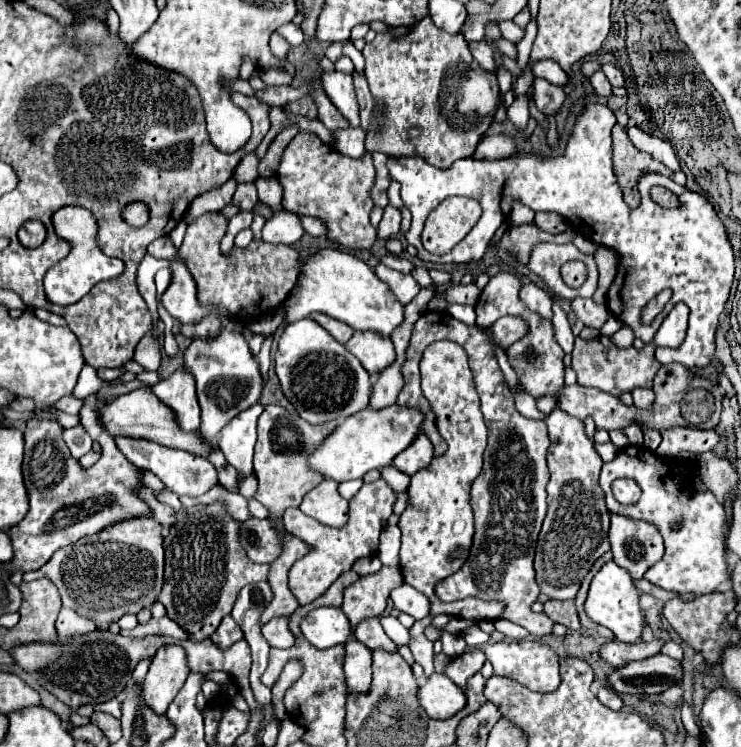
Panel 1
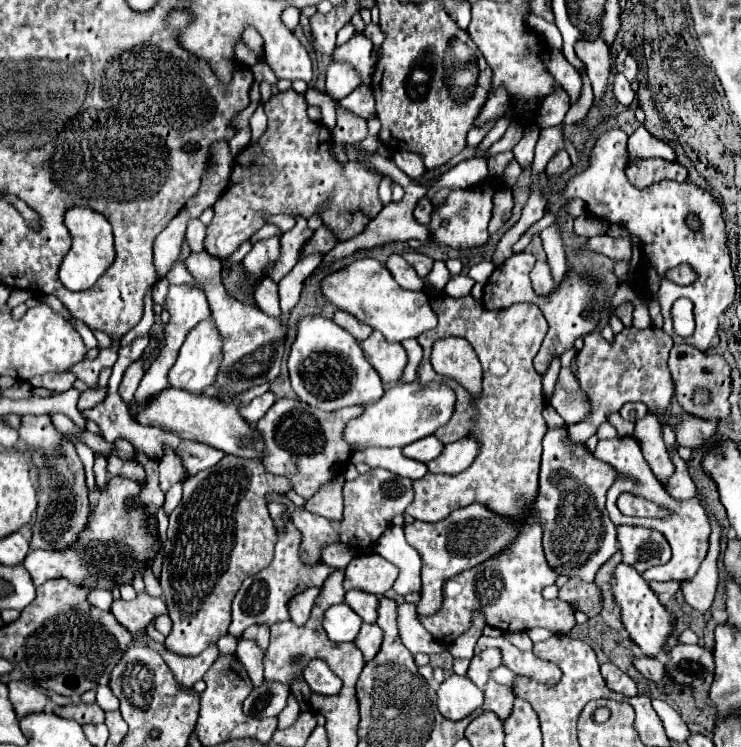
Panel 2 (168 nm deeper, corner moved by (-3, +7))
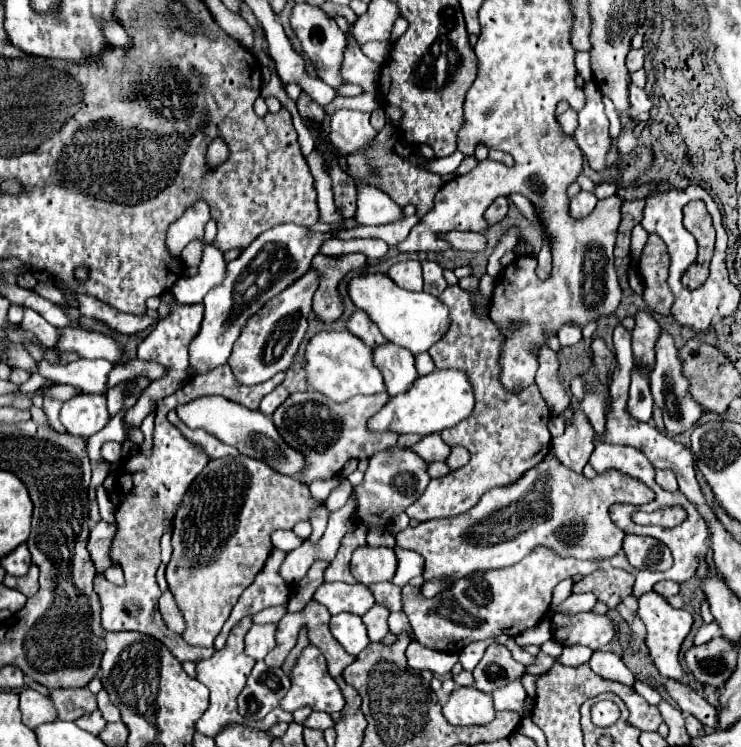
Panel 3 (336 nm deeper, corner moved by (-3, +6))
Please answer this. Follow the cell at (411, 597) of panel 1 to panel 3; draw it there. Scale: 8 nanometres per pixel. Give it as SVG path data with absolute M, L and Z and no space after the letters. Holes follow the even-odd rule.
M398 549L396 555L398 555L398 569L392 583L398 587L404 587L412 577L422 575L422 557L406 549Z

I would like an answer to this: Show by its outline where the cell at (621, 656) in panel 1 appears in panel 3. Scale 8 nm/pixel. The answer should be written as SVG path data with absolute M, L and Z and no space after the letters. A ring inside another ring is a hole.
M670 679L666 683L666 691L668 695L678 703L678 707L684 713L694 715L702 725L716 729L718 727L718 709L712 707L704 697L700 697L696 691L692 691L688 685L684 683L676 683L674 679Z

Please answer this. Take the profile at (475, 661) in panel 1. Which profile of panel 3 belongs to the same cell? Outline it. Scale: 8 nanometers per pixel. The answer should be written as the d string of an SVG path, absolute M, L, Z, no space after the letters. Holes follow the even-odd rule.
M492 643L486 649L482 661L474 669L474 679L476 679L474 687L484 693L492 693L494 689L520 679L524 671L526 667L514 661L504 645Z

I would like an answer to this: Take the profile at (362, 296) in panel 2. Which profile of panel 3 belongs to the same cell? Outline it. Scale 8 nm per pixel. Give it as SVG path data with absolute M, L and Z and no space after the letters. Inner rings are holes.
M362 275L352 279L350 297L354 305L370 315L370 319L378 325L382 335L400 347L406 347L414 355L428 351L434 343L438 343L450 327L450 311L448 307L430 293L414 293L398 287L386 275Z

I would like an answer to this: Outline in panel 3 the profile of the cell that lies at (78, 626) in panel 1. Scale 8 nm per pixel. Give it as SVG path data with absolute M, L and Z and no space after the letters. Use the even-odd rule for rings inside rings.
M101 520L90 531L88 550L98 571L104 571L111 564L109 553L116 530L116 523Z

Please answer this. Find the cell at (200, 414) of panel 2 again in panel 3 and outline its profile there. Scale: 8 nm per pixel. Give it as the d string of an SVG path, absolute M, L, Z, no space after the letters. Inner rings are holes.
M200 397L200 399L194 399L194 401L178 407L176 413L190 429L200 427L200 429L212 431L220 441L236 447L240 453L244 453L248 457L262 459L264 463L268 463L268 467L272 467L274 471L278 471L282 475L300 477L300 473L304 471L304 463L306 463L304 455L300 451L292 449L278 433L274 421L260 411L248 411L246 407L240 407L238 403L232 403L224 397Z

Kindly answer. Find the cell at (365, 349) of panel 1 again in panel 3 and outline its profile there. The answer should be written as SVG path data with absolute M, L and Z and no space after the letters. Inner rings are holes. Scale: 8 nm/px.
M386 343L384 347L376 347L374 359L376 359L376 367L384 375L386 391L392 397L406 393L414 385L414 381L418 379L414 355L400 345Z

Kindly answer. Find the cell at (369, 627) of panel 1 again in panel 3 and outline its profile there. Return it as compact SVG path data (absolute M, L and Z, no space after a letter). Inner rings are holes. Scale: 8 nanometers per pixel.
M322 583L314 595L318 603L328 607L330 615L338 615L342 611L354 613L354 615L364 615L374 599L372 593L368 591L366 585L348 585L348 583Z

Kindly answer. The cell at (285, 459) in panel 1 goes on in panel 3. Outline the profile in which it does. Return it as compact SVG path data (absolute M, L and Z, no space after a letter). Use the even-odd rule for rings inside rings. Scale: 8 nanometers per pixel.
M302 391L292 393L272 415L274 425L278 427L284 441L306 455L306 469L300 475L304 485L310 485L316 479L330 479L334 477L348 459L366 459L384 447L392 447L398 441L398 433L394 431L370 431L368 419L376 415L386 403L390 395L356 395L346 403L336 403L318 391Z

